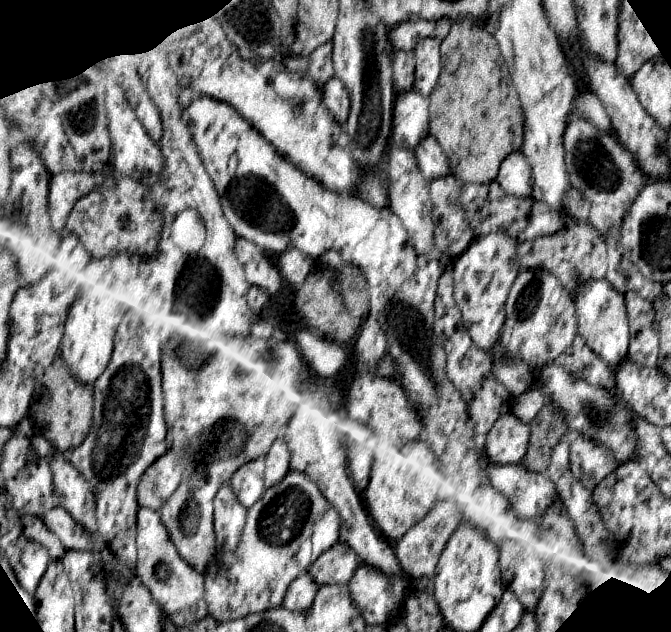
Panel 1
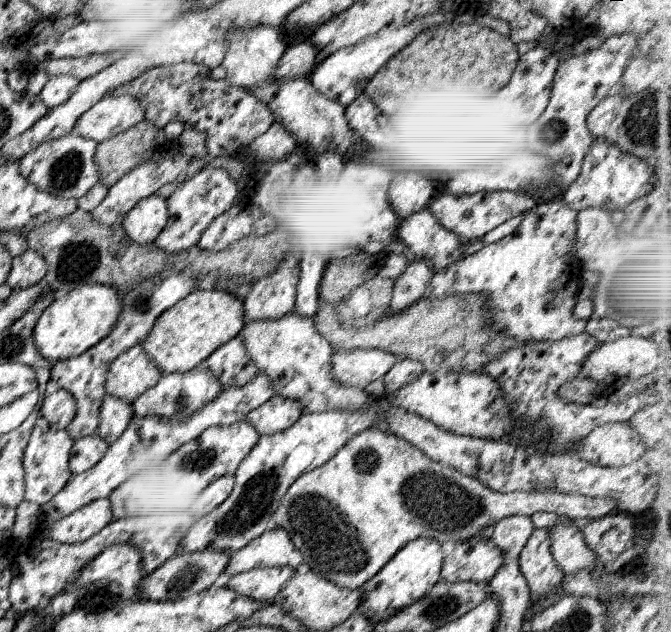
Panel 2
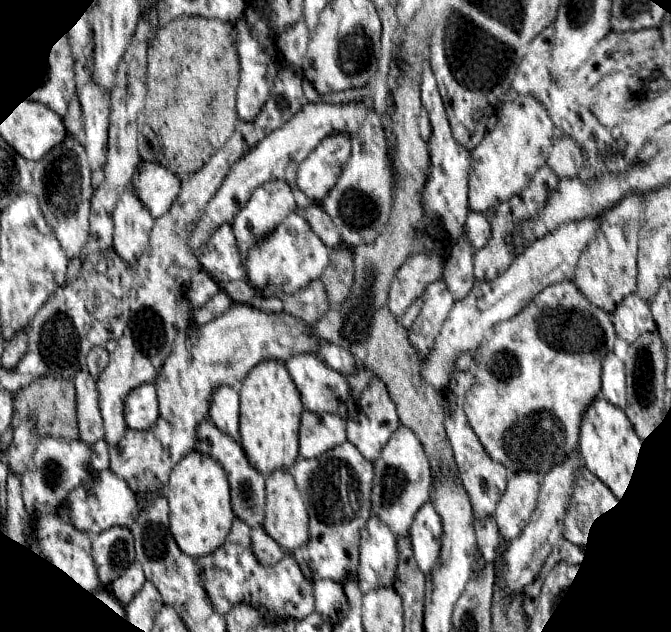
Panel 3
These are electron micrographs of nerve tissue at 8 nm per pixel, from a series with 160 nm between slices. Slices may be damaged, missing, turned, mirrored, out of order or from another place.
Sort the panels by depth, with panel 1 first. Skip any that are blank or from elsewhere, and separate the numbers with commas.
1, 2, 3

